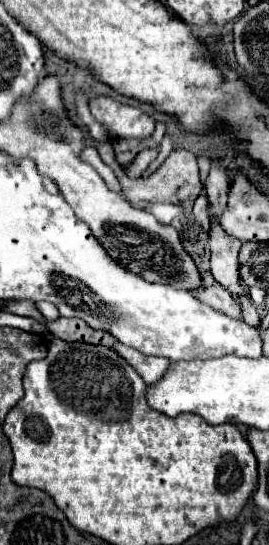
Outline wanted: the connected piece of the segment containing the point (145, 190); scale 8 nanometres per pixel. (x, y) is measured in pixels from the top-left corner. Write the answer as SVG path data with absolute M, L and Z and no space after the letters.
M95 141L96 147L100 154L101 159L109 165L114 172L117 172L117 178L121 183L123 189L123 197L135 205L145 209L149 203L173 203L179 205L183 201L195 201L201 193L201 181L199 181L199 169L197 169L197 157L191 151L185 149L175 149L171 151L171 155L165 159L165 163L151 173L149 177L141 177L141 179L129 179L125 174L123 168L115 159L114 150L110 142Z

